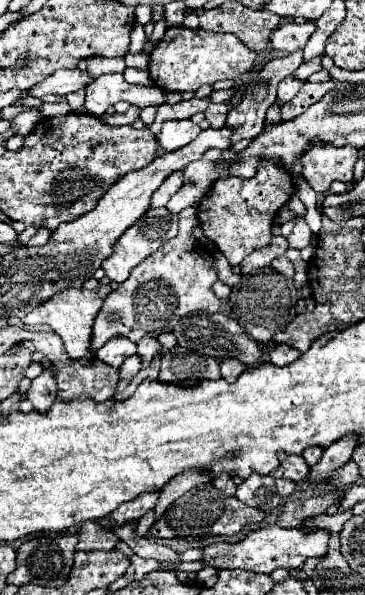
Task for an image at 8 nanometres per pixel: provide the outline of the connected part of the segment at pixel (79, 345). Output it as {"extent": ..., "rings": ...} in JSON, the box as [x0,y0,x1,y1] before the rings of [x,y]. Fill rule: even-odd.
{"extent":[22,284,112,358],"rings":[[[100,284],[96,290],[86,290],[86,288],[62,290],[62,292],[54,294],[54,298],[38,304],[30,314],[26,314],[22,318],[22,322],[26,326],[36,326],[39,323],[48,324],[62,338],[68,356],[70,358],[82,358],[82,354],[92,352],[90,350],[90,330],[94,326],[94,318],[96,318],[98,310],[102,308],[102,302],[110,290],[112,288],[108,284]]]}

